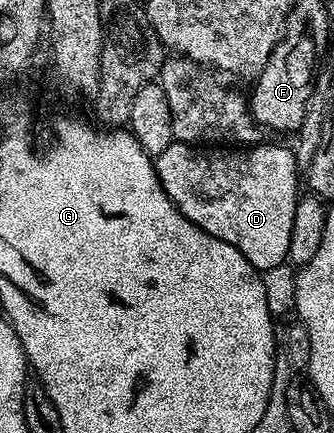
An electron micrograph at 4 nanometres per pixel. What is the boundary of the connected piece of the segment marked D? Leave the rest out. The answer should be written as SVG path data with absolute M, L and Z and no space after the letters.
M175 140L167 148L163 148L161 154L156 155L155 165L157 168L157 175L163 184L163 188L167 192L167 196L173 201L173 205L179 208L179 212L183 212L183 216L187 216L187 220L191 220L203 232L207 232L211 236L215 236L219 240L231 244L239 252L243 252L243 256L253 267L255 267L255 269L257 269L258 272L264 272L267 269L275 268L277 265L284 263L286 259L288 259L292 225L295 219L296 204L299 199L299 192L297 192L297 177L299 177L297 155L292 149L290 149L290 147L288 150L285 146L276 146L275 143L265 140L249 149L202 148L197 144L178 142Z

